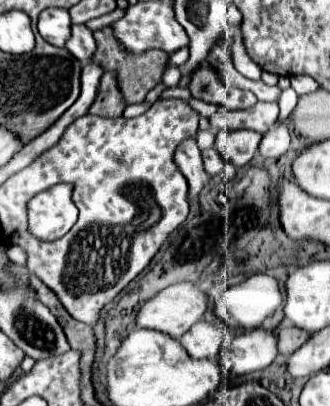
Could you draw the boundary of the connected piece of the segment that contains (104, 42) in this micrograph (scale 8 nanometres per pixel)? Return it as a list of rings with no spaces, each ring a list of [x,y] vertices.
[[[110,26],[94,32],[94,38],[98,42],[98,48],[94,52],[94,56],[90,58],[92,64],[98,64],[102,70],[108,70],[108,72],[116,72],[116,80],[118,80],[118,88],[124,96],[124,102],[126,104],[138,104],[146,98],[146,94],[160,82],[160,76],[164,72],[164,66],[166,66],[166,60],[168,60],[168,54],[162,54],[162,50],[148,50],[148,54],[144,54],[142,58],[130,58],[122,46],[118,46],[118,40],[114,38]]]

